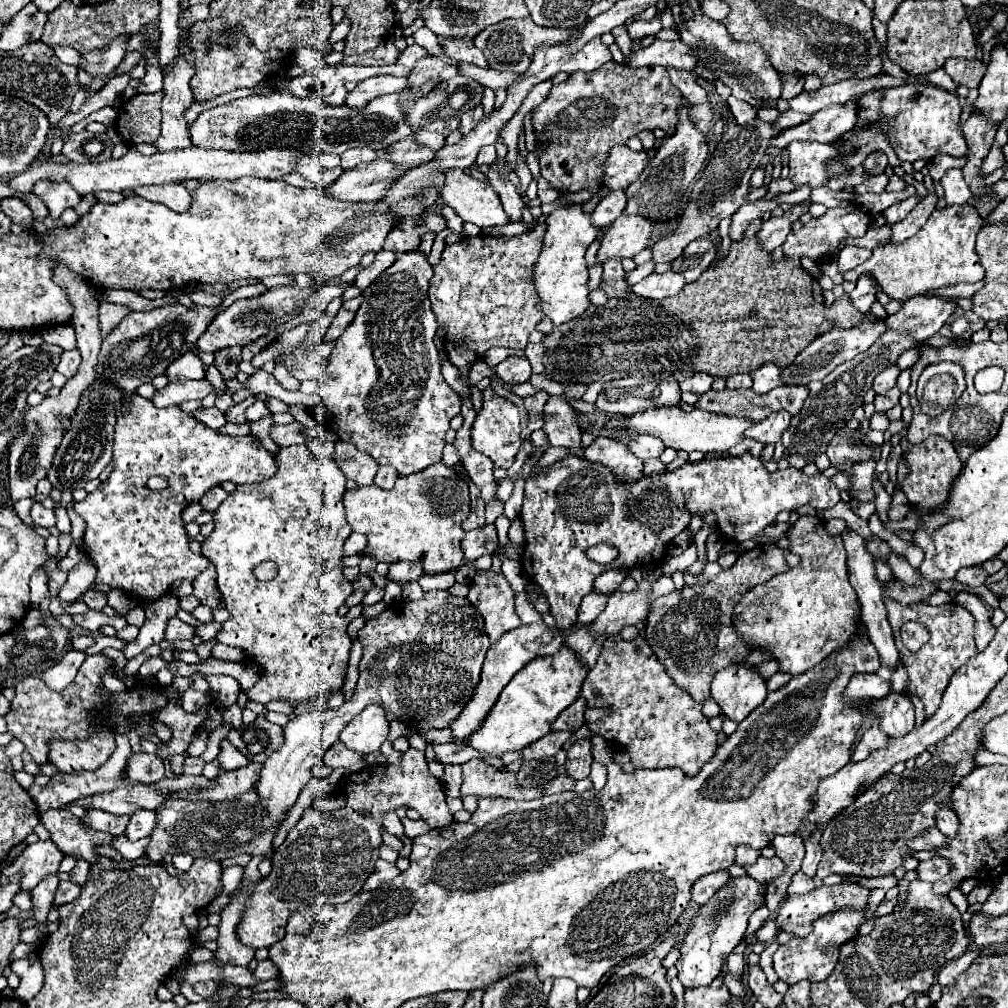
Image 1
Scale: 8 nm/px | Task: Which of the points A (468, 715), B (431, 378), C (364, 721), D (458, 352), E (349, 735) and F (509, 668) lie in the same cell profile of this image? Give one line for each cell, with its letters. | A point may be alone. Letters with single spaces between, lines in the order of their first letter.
A F
B
C E
D

